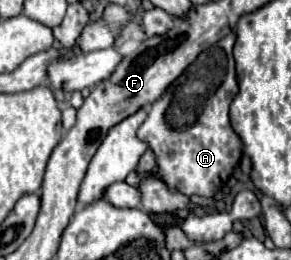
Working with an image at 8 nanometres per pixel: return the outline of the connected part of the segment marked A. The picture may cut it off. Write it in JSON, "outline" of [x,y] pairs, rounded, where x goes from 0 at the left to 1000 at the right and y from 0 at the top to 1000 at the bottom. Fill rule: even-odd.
{"outline":[[[787,127],[746,173],[698,196],[670,242],[519,404],[478,527],[512,550],[540,596],[546,681],[636,750],[732,765],[766,704],[794,681],[835,604],[835,550],[787,458],[787,404],[821,358],[808,235],[808,127]]]}

